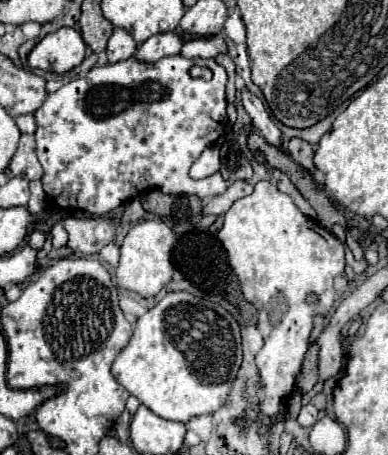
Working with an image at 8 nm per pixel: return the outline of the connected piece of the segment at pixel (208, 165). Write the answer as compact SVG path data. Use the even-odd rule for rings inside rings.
M210 146L202 152L202 156L194 162L194 166L190 168L190 176L192 178L206 178L212 176L220 170L220 156L218 156L218 148Z

